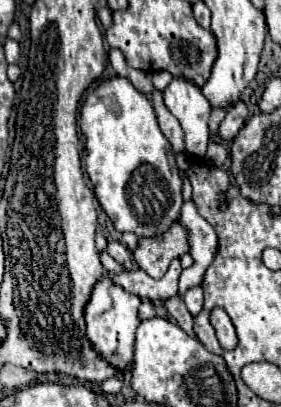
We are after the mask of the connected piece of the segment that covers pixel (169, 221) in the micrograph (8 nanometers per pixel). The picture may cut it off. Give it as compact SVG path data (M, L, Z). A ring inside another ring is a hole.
M115 76L87 92L79 126L87 154L85 172L115 230L133 232L139 240L161 238L179 222L183 180L175 166L173 148L159 130L153 104L127 78Z

